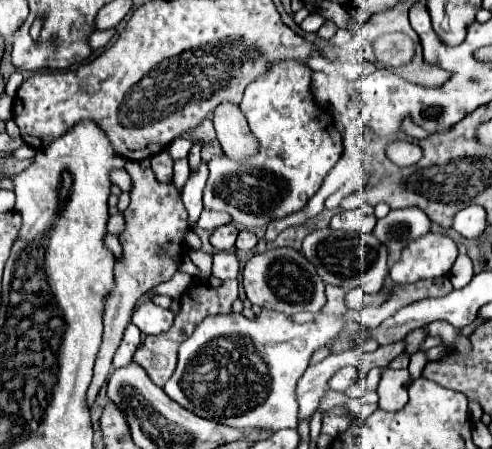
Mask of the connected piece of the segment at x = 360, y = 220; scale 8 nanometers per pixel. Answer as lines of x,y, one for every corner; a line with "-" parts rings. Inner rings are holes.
360,209
338,211
330,221
332,229
354,231
354,233
372,233
374,225
376,225
376,217
374,215
364,215

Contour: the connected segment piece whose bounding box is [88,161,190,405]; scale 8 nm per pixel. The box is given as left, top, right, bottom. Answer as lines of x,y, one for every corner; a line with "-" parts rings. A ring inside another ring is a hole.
126,161
126,169
132,177
132,189
130,189
130,205
124,211
124,219
126,219
126,229
120,235
120,243
124,247
124,257
116,261
116,269
114,269
114,279
116,279
116,287
110,295
110,299
106,299
106,311
104,311
104,337
102,337
102,345
96,357
96,365
94,365
94,379
90,383
90,391
88,391
88,403
92,405
100,387
106,383
108,375
112,373
112,357
122,341
122,335
132,319
134,313
134,305
138,303
138,299
152,289
154,285
166,283
172,279
172,275
178,271
174,259
180,257
182,249
186,249
184,243
184,235
182,231
188,231
188,213
182,205
182,199
178,195
178,191
174,189
172,183
158,183
154,173
150,169
142,171
140,165
136,161
-
162,247
168,251
168,257
158,257
156,249

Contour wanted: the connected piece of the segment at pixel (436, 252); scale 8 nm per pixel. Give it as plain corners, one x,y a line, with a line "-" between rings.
426,233
414,241
410,241
406,245
406,249
402,251
400,259
390,267
390,277
392,281
396,283
416,283
420,279
432,279
432,277
442,277
442,275
448,275
454,261
458,257
458,247
456,243
444,235
444,233

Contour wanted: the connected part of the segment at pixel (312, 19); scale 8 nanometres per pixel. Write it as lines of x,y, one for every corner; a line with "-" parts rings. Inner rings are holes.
310,13
310,15
302,21
300,27
302,27
304,31
314,31
314,33
316,33
322,25
324,25
324,17
322,17
320,13

